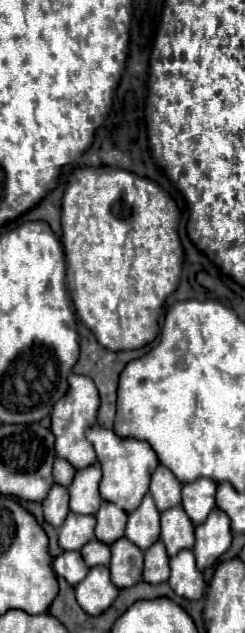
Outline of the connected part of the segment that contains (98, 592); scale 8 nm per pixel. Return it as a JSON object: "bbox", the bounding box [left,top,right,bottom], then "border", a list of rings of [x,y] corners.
{"bbox":[75,566,119,614],"border":[[[93,566],[89,574],[75,586],[75,596],[79,606],[87,614],[101,614],[117,598],[119,588],[113,586],[107,566]]]}

